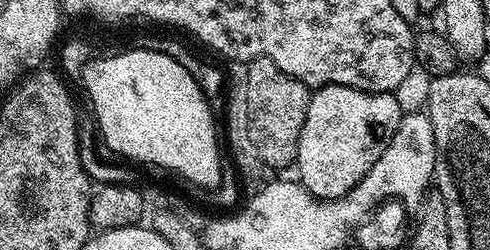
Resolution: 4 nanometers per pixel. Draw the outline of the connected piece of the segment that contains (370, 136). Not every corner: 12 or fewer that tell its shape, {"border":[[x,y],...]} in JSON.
{"border":[[320,85],[298,180],[336,201],[381,159],[405,112],[395,93]]}

